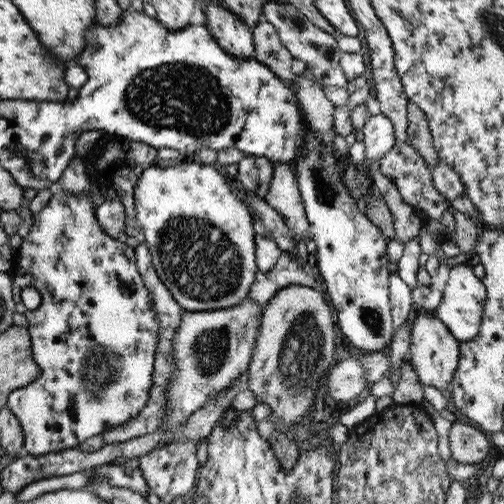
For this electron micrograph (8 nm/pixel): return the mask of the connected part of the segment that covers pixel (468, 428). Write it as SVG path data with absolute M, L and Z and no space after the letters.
M458 421L448 430L448 447L454 460L476 466L485 461L490 450L487 438L479 428Z

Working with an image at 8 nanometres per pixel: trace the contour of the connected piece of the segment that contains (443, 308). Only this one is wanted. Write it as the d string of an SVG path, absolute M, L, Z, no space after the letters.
M465 263L453 265L449 269L440 303L434 308L433 314L439 322L442 322L447 327L447 330L453 338L458 341L468 341L471 340L479 330L485 297L485 287L480 279L473 275L472 268Z

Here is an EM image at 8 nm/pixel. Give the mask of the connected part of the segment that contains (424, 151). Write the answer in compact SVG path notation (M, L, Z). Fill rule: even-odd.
M407 102L406 142L423 158L428 168L433 167L440 160L432 146L430 130L423 112L415 105Z

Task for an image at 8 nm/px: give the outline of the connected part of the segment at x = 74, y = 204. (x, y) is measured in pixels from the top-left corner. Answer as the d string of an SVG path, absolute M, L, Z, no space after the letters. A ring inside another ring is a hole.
M59 187L52 188L52 195L42 210L32 214L33 224L29 228L26 236L22 238L21 244L15 250L15 257L12 268L12 295L15 311L23 314L27 319L26 330L31 338L31 357L35 364L39 366L39 377L33 382L23 385L21 388L11 390L6 398L5 406L13 412L13 416L18 420L22 427L22 446L23 454L29 454L37 457L43 454L54 453L60 450L73 449L73 446L85 442L91 436L98 436L101 432L107 432L115 426L121 426L121 422L129 421L129 418L137 416L139 410L145 406L147 396L149 396L149 386L151 386L151 370L153 370L154 355L156 354L155 344L157 344L157 330L159 330L159 321L155 317L153 303L149 299L149 292L145 289L141 275L137 272L135 266L135 257L133 248L125 244L122 239L109 237L101 226L97 223L95 217L96 206L93 201L89 201L83 193L67 193ZM31 286L40 296L39 305L33 310L27 310L19 298L19 292L22 288Z

